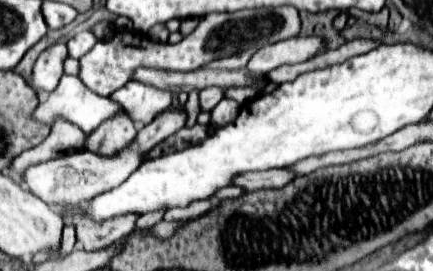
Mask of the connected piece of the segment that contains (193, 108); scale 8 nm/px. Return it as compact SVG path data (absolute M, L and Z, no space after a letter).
M197 90L189 92L189 100L185 102L185 110L187 110L187 126L193 126L199 116L199 92Z

